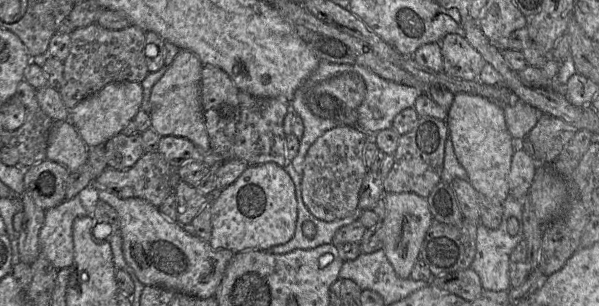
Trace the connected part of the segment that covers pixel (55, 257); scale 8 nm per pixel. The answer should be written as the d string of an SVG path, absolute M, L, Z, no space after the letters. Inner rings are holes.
M77 195L46 210L44 223L39 232L40 252L56 269L72 266L73 222L76 218L88 214L87 208Z

